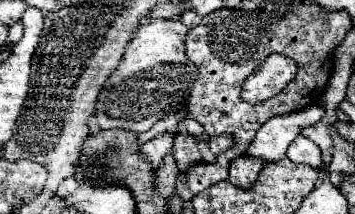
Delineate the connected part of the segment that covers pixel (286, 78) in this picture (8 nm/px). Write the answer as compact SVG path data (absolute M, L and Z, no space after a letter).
M269 55L241 87L243 101L261 103L275 97L297 75L297 65L285 55Z

